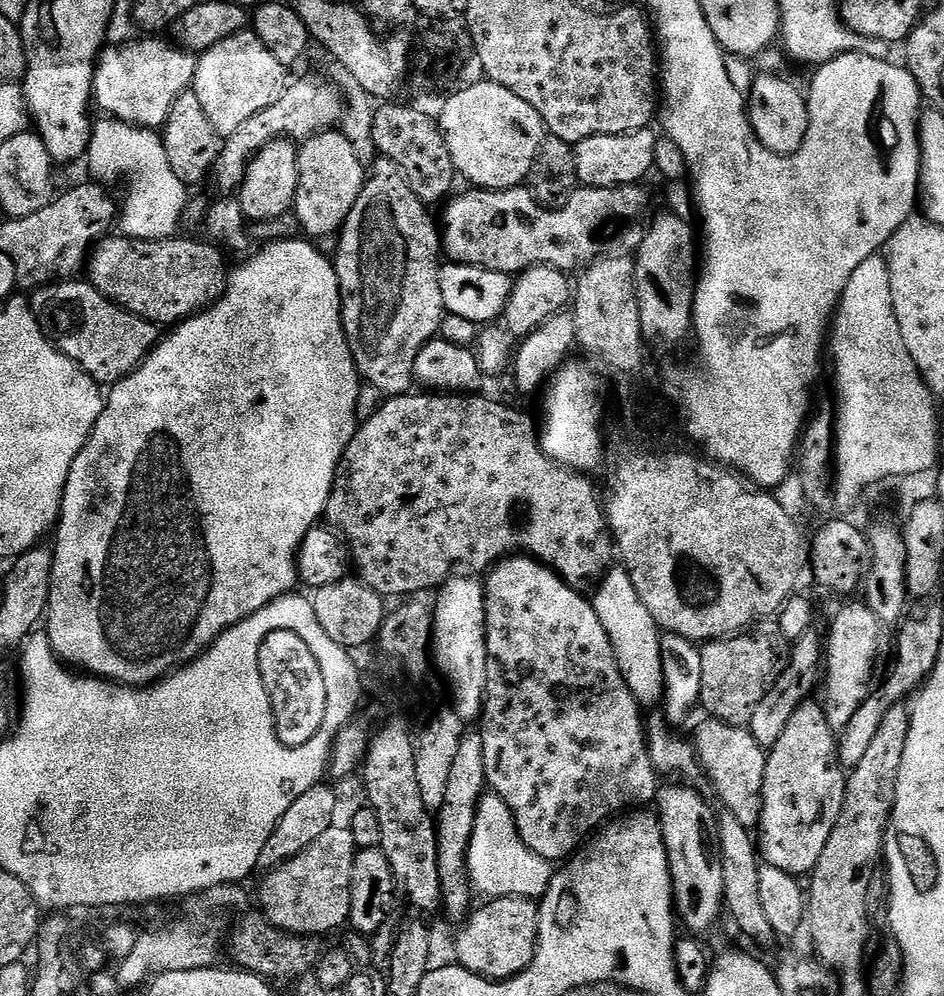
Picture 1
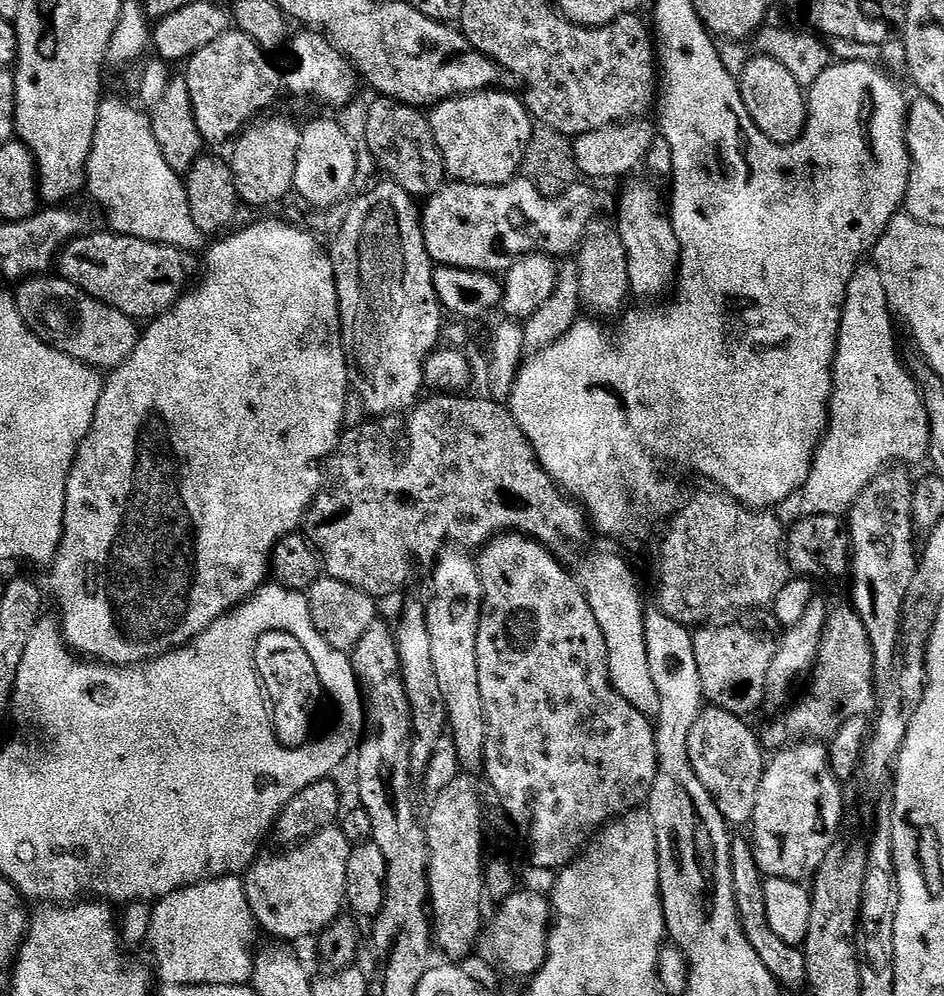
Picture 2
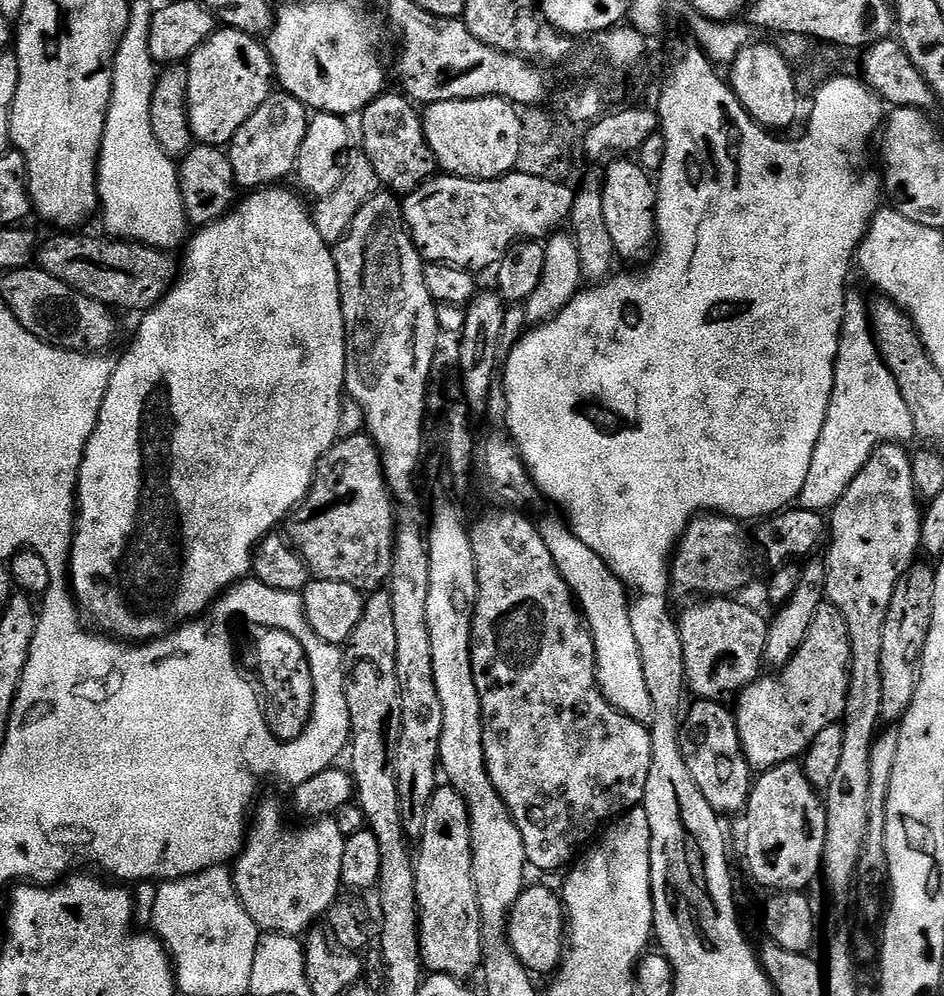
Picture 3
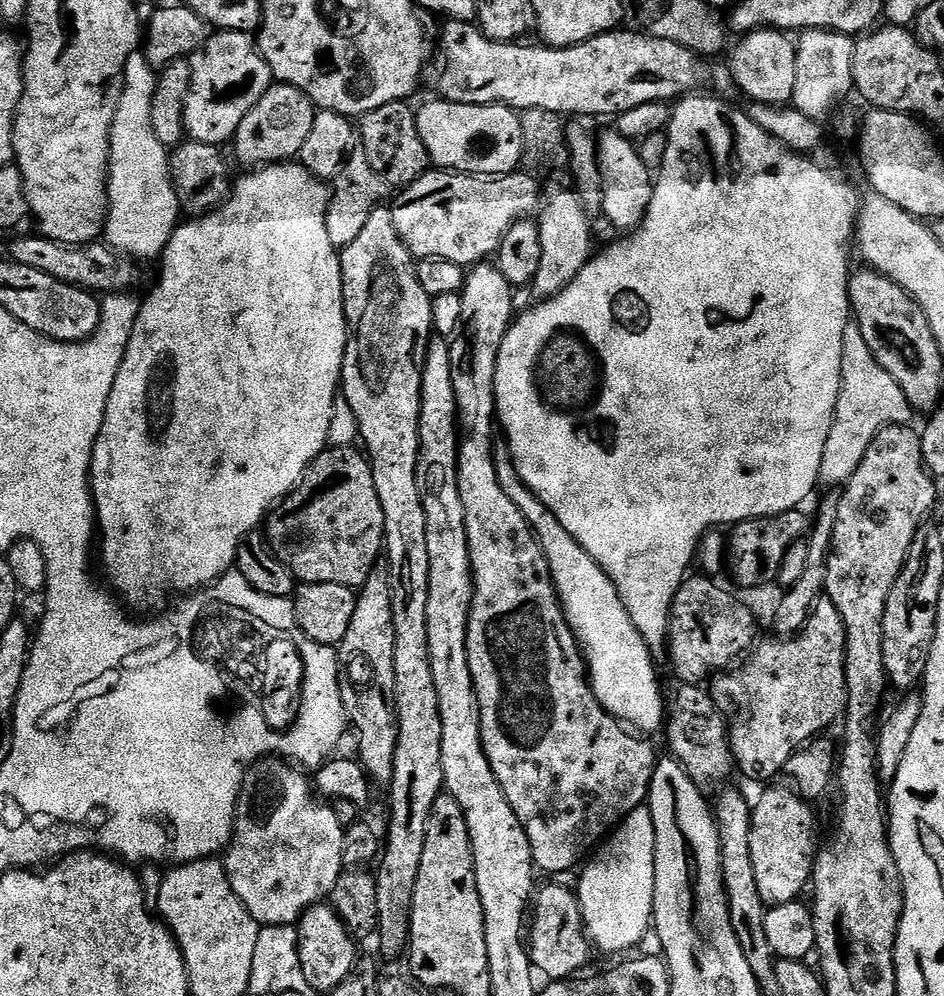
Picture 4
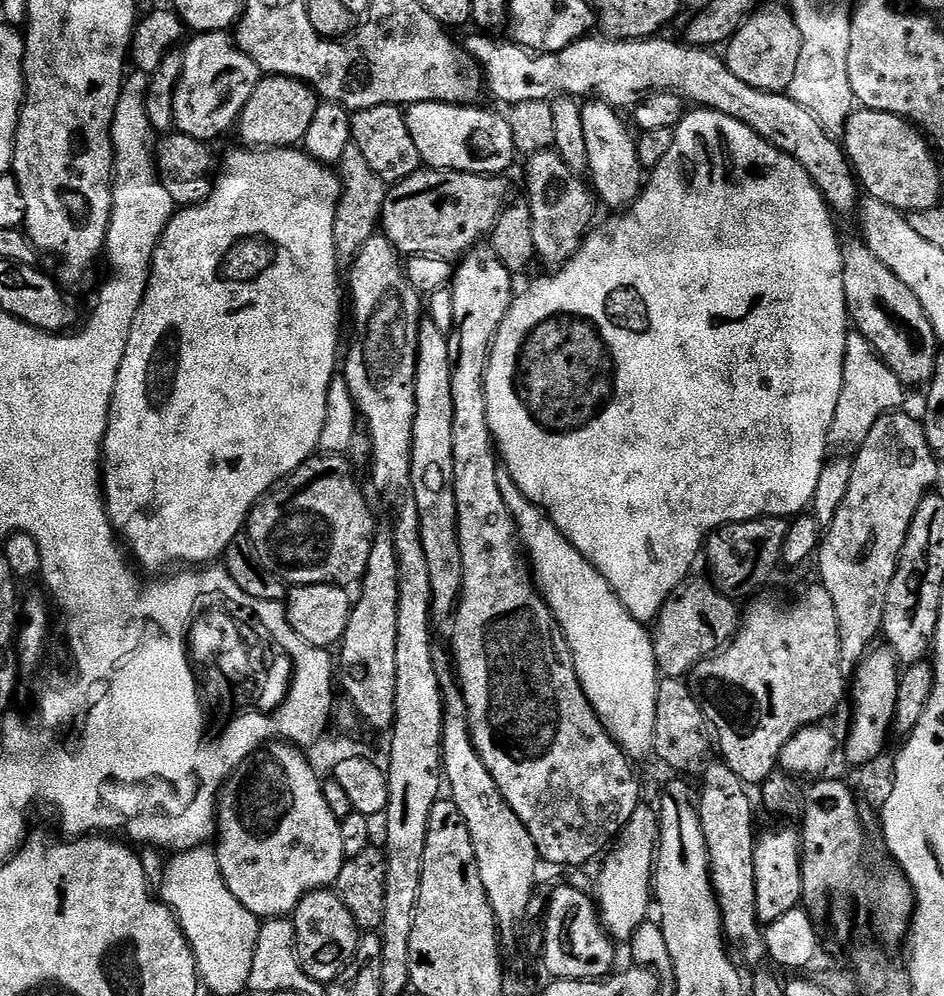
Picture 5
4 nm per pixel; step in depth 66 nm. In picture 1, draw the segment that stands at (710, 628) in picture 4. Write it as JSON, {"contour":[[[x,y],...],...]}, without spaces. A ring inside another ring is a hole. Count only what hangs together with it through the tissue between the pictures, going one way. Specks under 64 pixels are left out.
{"contour":[[[737,634],[735,636],[729,636],[723,640],[713,640],[711,642],[705,643],[703,647],[700,648],[700,657],[702,658],[702,690],[700,691],[700,702],[699,707],[701,709],[705,708],[707,715],[713,720],[721,720],[727,724],[739,724],[741,726],[747,725],[748,719],[752,716],[752,711],[759,709],[761,705],[769,699],[768,691],[773,691],[775,682],[777,678],[782,674],[785,664],[788,662],[788,654],[790,651],[789,645],[785,643],[783,639],[775,638],[776,640],[767,640],[764,636],[748,636],[752,634]]]}

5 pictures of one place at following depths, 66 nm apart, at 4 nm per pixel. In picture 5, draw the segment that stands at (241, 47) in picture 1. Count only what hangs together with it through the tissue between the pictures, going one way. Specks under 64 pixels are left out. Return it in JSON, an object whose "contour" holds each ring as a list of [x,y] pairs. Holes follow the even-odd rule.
{"contour":[[[202,32],[191,38],[192,41],[187,41],[188,48],[183,49],[182,78],[174,94],[174,128],[179,135],[213,142],[223,132],[231,128],[233,131],[262,73],[254,58],[241,50],[235,35],[228,32]]]}

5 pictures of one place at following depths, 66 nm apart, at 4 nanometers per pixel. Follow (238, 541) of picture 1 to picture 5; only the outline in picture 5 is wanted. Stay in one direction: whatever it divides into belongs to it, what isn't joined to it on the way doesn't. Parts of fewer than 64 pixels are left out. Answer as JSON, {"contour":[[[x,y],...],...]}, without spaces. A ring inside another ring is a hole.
{"contour":[[[240,146],[240,149],[238,149],[238,150],[237,150],[237,152],[232,152],[232,153],[230,153],[230,154],[229,154],[229,156],[228,156],[228,157],[226,157],[226,158],[225,158],[225,160],[224,160],[224,169],[222,169],[222,170],[221,170],[221,172],[220,172],[220,169],[219,169],[219,172],[218,172],[218,175],[217,175],[217,176],[216,176],[216,177],[215,177],[215,180],[214,180],[214,183],[213,183],[213,185],[212,185],[212,192],[211,192],[211,194],[210,194],[210,195],[209,195],[209,196],[208,196],[208,198],[207,198],[207,200],[204,200],[204,201],[202,201],[202,202],[201,202],[201,203],[200,203],[200,204],[194,204],[194,205],[191,205],[191,206],[184,206],[184,207],[181,207],[181,208],[180,208],[180,209],[179,209],[179,211],[177,211],[177,212],[176,212],[176,213],[175,213],[175,215],[173,215],[173,217],[172,217],[172,221],[170,221],[170,222],[169,222],[169,224],[168,224],[168,225],[167,225],[167,226],[166,226],[166,230],[165,230],[165,231],[164,231],[164,233],[163,233],[163,234],[162,234],[162,238],[161,238],[161,239],[160,239],[160,241],[159,241],[159,242],[158,242],[158,246],[157,246],[157,247],[156,247],[156,249],[155,249],[155,250],[154,250],[154,258],[153,258],[153,259],[152,259],[152,272],[151,272],[151,273],[150,273],[150,274],[149,274],[149,275],[148,275],[148,289],[147,289],[147,290],[146,290],[146,294],[145,294],[145,295],[144,295],[144,301],[143,301],[143,302],[142,302],[142,306],[141,306],[141,307],[140,307],[140,309],[139,309],[139,310],[138,310],[138,318],[134,318],[134,330],[130,330],[130,342],[129,342],[129,343],[128,343],[128,345],[127,345],[127,346],[126,346],[126,358],[122,358],[122,366],[121,366],[121,367],[120,367],[120,369],[119,369],[119,370],[118,370],[118,382],[117,382],[117,383],[116,383],[116,393],[115,393],[115,394],[114,394],[114,398],[113,398],[113,399],[112,399],[112,411],[111,411],[111,413],[110,413],[110,415],[109,415],[109,418],[108,418],[108,430],[107,430],[107,432],[106,432],[106,438],[105,438],[105,439],[104,439],[104,454],[103,454],[103,457],[102,457],[102,483],[103,483],[103,486],[104,486],[104,503],[105,503],[105,504],[107,504],[107,505],[108,505],[108,517],[109,517],[109,518],[110,518],[110,522],[111,522],[111,523],[112,523],[112,527],[113,527],[113,528],[115,528],[115,530],[116,530],[116,535],[117,535],[117,537],[119,537],[119,539],[120,539],[120,540],[121,540],[121,541],[123,541],[123,543],[124,543],[124,544],[125,544],[125,545],[126,545],[126,548],[127,548],[127,551],[128,551],[128,552],[129,552],[129,553],[130,553],[130,556],[131,556],[131,559],[132,559],[132,560],[133,560],[133,561],[135,561],[135,563],[136,563],[136,564],[137,564],[137,565],[139,565],[139,567],[140,567],[140,568],[141,568],[141,569],[143,569],[143,571],[144,571],[144,572],[145,572],[145,573],[147,573],[147,572],[146,572],[146,571],[148,571],[148,572],[152,572],[152,573],[148,573],[148,574],[160,574],[160,573],[163,573],[163,572],[164,572],[164,571],[165,571],[165,569],[164,569],[164,570],[163,570],[163,568],[164,568],[164,567],[166,567],[166,566],[167,566],[167,564],[180,564],[180,565],[176,565],[176,566],[208,566],[208,565],[211,565],[211,564],[212,564],[212,563],[213,563],[213,562],[216,562],[216,561],[219,561],[219,560],[220,560],[220,559],[221,559],[221,557],[223,557],[223,554],[224,554],[224,552],[225,552],[225,550],[227,550],[227,549],[228,549],[228,547],[229,547],[229,546],[230,546],[230,542],[234,542],[234,541],[235,541],[235,540],[236,540],[236,539],[238,539],[238,537],[239,537],[239,536],[240,536],[240,535],[241,535],[241,533],[243,533],[243,532],[244,532],[244,531],[245,531],[245,528],[246,528],[246,525],[247,525],[247,523],[248,523],[248,516],[249,516],[249,515],[250,515],[250,514],[251,514],[251,512],[252,512],[252,509],[253,509],[253,508],[255,508],[255,506],[256,506],[256,504],[257,504],[257,502],[259,502],[259,500],[262,500],[262,499],[264,499],[264,497],[265,497],[265,496],[267,496],[267,495],[268,495],[268,493],[269,493],[269,492],[271,492],[271,491],[272,491],[272,489],[273,489],[273,488],[275,488],[275,487],[277,487],[277,485],[279,485],[279,484],[280,484],[280,483],[281,483],[281,482],[283,482],[283,481],[285,481],[285,480],[287,480],[287,479],[288,479],[288,477],[289,477],[289,476],[291,476],[291,475],[292,475],[292,473],[294,473],[294,472],[297,472],[297,470],[298,470],[298,469],[299,469],[299,468],[301,468],[301,466],[302,466],[302,465],[304,465],[304,464],[305,464],[305,463],[306,463],[306,462],[307,462],[307,461],[308,461],[308,460],[310,460],[310,459],[312,459],[312,457],[313,457],[313,455],[314,455],[314,453],[315,453],[315,452],[316,452],[316,451],[317,451],[317,449],[319,449],[319,448],[316,448],[316,447],[318,447],[318,446],[319,446],[319,444],[320,444],[320,439],[322,439],[322,438],[323,438],[323,436],[324,436],[324,432],[325,432],[325,436],[326,436],[326,429],[327,429],[327,428],[328,428],[328,427],[329,427],[329,424],[330,424],[330,408],[329,408],[329,412],[328,412],[328,391],[330,391],[330,390],[331,390],[331,388],[332,388],[332,375],[334,375],[334,374],[335,374],[335,372],[336,372],[336,375],[337,375],[337,372],[338,372],[338,356],[337,356],[337,360],[336,360],[336,351],[338,351],[338,350],[339,350],[339,348],[340,348],[340,292],[341,292],[341,296],[342,296],[342,272],[341,272],[341,276],[340,276],[340,272],[339,272],[339,270],[338,270],[338,269],[336,269],[336,262],[337,262],[337,263],[338,263],[338,255],[337,255],[337,252],[336,252],[336,248],[335,248],[335,242],[334,242],[334,220],[335,220],[335,212],[336,212],[336,211],[337,211],[337,210],[338,210],[338,206],[339,206],[339,200],[340,200],[340,196],[341,196],[341,178],[340,178],[340,176],[339,176],[339,175],[337,175],[337,173],[336,173],[336,172],[335,172],[335,171],[333,171],[333,169],[332,169],[332,168],[331,168],[331,167],[329,167],[329,165],[326,165],[326,164],[321,164],[321,163],[320,163],[320,161],[318,161],[318,160],[314,160],[314,159],[312,159],[312,157],[311,157],[311,156],[309,156],[309,155],[308,155],[308,153],[307,153],[307,152],[305,152],[305,151],[303,151],[303,150],[301,150],[301,149],[300,149],[300,148],[299,148],[299,147],[296,147],[296,146],[293,146],[293,147],[290,147],[290,148],[269,148],[269,149],[267,149],[267,150],[253,150],[253,149],[252,149],[252,148],[251,148],[251,147],[248,147],[248,146]]]}

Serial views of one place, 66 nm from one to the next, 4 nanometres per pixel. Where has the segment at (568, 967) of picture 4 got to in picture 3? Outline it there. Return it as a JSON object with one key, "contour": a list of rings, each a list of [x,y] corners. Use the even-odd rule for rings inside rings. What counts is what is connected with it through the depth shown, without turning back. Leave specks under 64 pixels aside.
{"contour":[[[544,884],[525,887],[510,917],[510,943],[529,972],[555,973],[566,955],[566,909],[564,901]]]}

